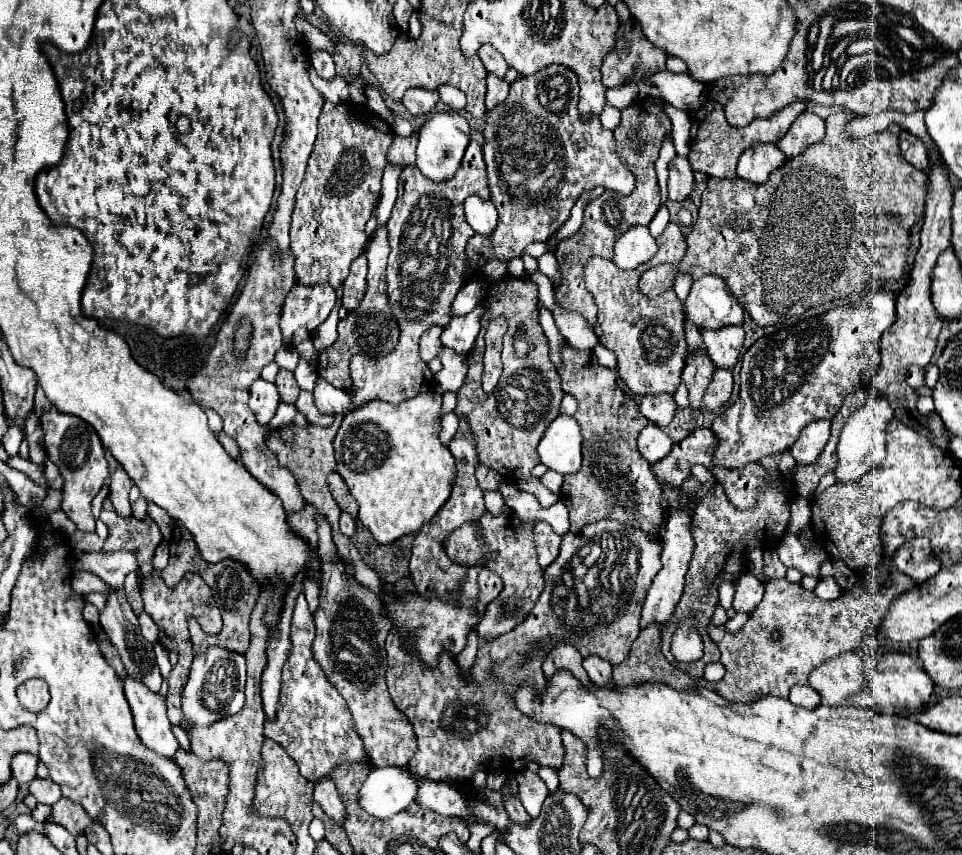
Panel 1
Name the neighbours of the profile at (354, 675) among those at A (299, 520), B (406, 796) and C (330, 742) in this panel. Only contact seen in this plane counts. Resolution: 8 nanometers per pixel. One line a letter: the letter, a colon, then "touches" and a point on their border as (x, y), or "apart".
A: touches (316, 530)
B: touches (390, 765)
C: touches (338, 692)

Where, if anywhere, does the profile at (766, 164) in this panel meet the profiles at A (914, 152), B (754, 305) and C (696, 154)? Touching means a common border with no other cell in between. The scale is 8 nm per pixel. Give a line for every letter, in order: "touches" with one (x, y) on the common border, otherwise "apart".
A: apart
B: touches (767, 178)
C: touches (744, 150)

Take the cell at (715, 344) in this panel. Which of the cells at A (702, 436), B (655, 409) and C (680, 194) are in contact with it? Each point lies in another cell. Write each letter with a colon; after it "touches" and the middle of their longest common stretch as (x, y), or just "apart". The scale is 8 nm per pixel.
A: apart
B: apart
C: apart

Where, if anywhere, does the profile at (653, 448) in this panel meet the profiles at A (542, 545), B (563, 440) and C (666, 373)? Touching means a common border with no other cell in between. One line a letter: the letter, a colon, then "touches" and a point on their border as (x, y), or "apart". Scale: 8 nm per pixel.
A: apart
B: apart
C: apart

